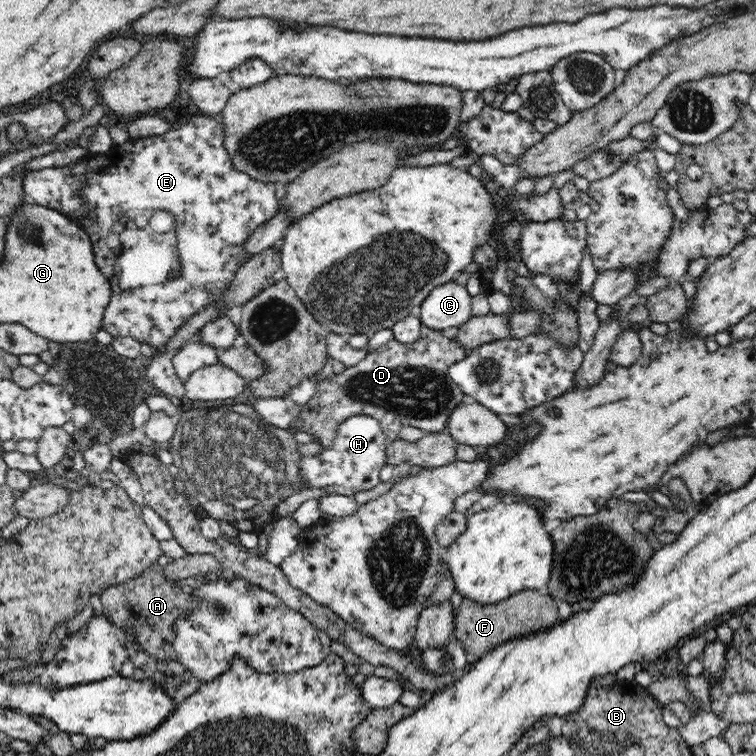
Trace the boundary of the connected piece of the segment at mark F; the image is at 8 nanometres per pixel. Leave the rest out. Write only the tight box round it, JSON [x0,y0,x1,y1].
[453,589,559,664]

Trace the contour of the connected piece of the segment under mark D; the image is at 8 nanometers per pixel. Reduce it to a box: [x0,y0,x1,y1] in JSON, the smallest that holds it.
[292,326,470,449]

